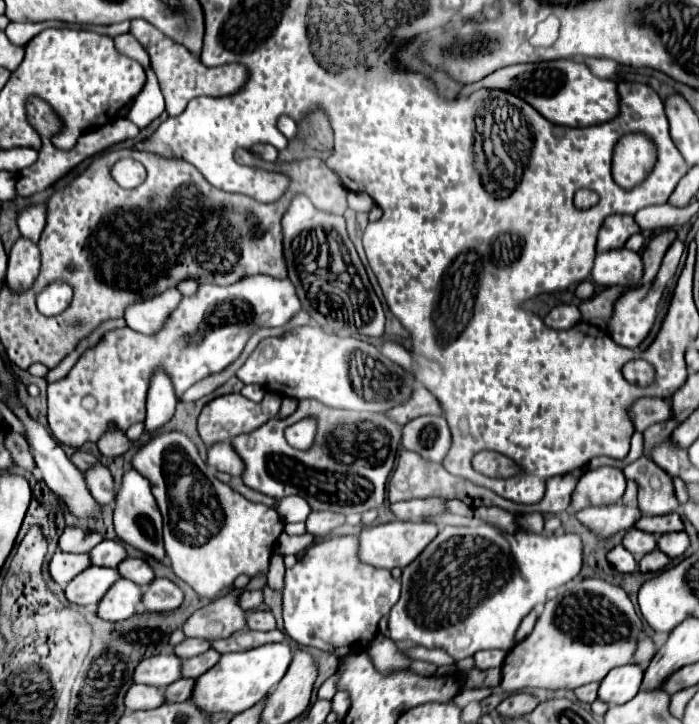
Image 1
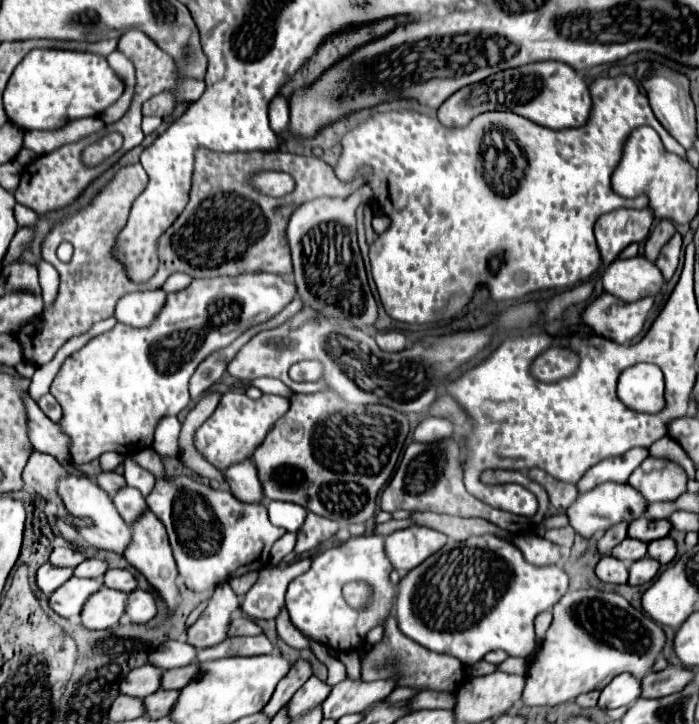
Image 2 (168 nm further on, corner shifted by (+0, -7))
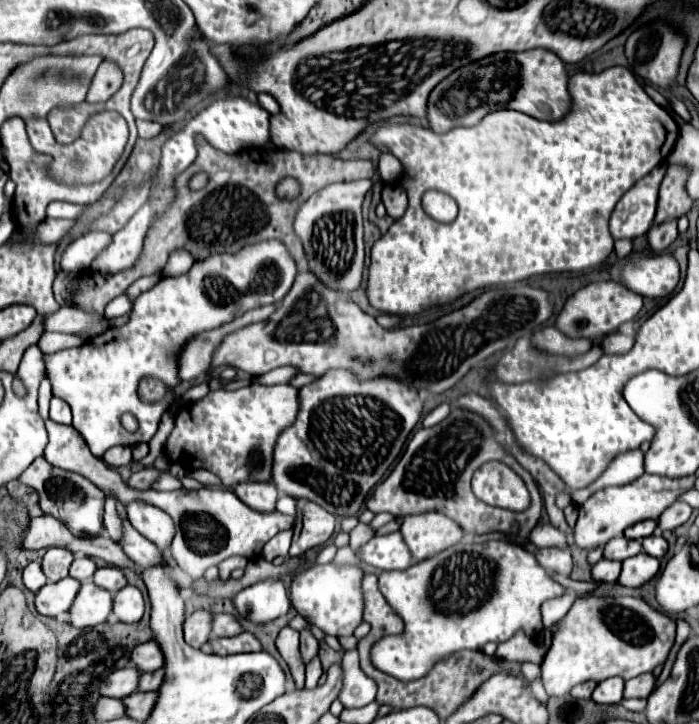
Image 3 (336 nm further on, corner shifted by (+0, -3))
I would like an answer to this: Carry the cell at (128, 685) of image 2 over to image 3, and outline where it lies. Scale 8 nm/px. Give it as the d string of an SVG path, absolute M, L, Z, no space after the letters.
M127 666L121 670L113 670L99 686L99 694L109 698L125 698L137 690L137 682L139 682L137 668Z

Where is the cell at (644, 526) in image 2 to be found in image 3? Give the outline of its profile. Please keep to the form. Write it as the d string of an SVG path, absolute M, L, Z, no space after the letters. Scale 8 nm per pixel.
M643 520L643 522L639 522L639 524L633 524L633 526L629 526L627 530L625 530L625 536L627 538L647 538L647 536L651 536L653 532L655 532L655 528L657 528L657 522L655 520Z

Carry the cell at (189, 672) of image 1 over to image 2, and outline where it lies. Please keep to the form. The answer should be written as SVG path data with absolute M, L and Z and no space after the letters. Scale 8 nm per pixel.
M191 662L189 666L175 668L175 670L165 670L161 678L161 688L167 690L181 690L189 682L193 682L199 676L199 662Z

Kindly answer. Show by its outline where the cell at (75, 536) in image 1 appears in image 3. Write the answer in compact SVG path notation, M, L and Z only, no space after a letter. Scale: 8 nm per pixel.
M49 548L43 556L43 574L47 576L47 582L59 582L61 578L69 576L69 566L73 562L73 554L65 548Z

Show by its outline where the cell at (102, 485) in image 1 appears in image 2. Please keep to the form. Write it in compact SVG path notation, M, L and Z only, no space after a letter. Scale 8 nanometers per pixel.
M123 486L119 488L113 496L111 496L119 516L127 522L127 524L133 524L133 520L137 520L143 512L143 508L147 508L145 504L145 498L141 496L141 492L137 488L131 488L131 486Z

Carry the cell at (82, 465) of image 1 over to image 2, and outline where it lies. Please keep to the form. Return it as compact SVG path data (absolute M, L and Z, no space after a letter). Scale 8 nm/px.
M99 472L95 476L95 482L99 484L99 488L103 488L107 494L115 494L115 490L119 490L121 486L125 486L125 478L117 472Z

